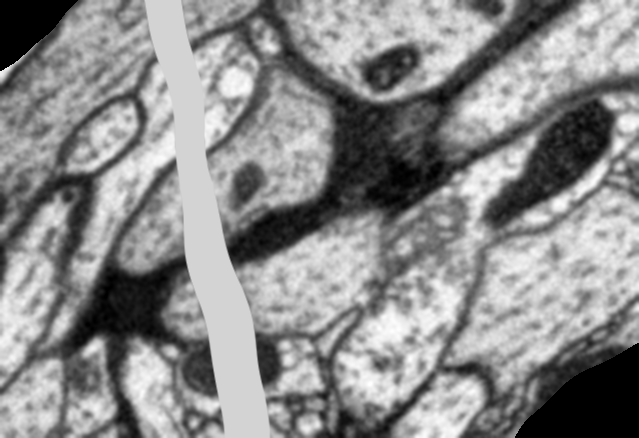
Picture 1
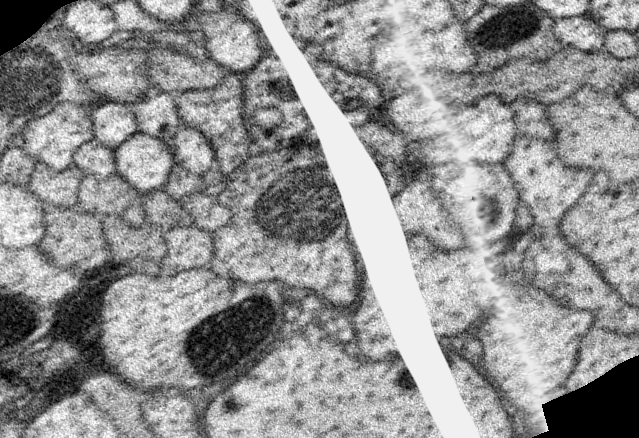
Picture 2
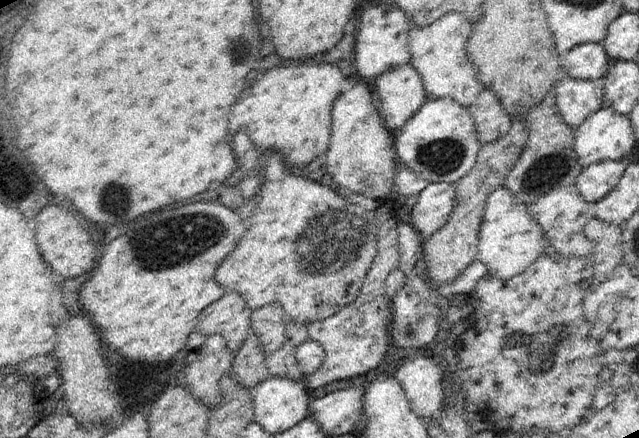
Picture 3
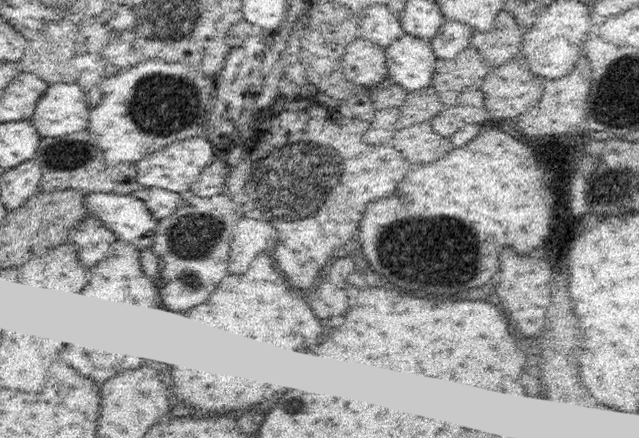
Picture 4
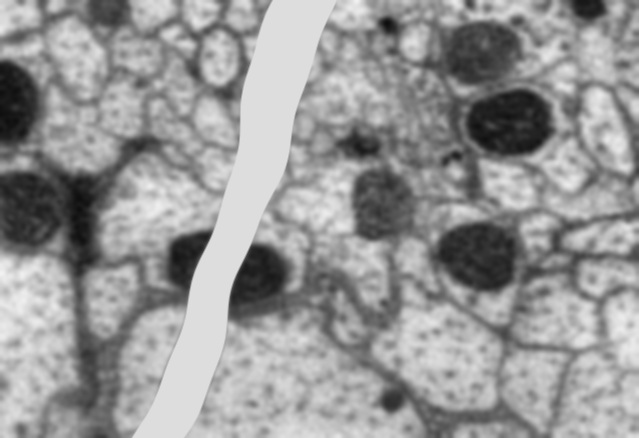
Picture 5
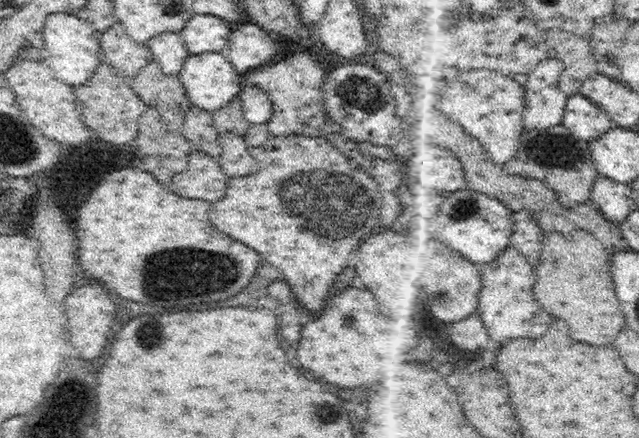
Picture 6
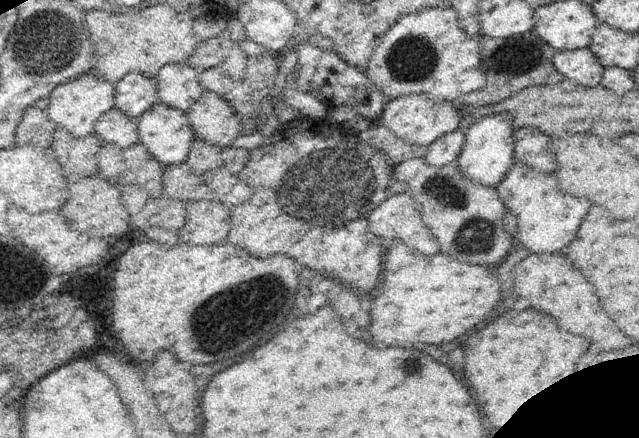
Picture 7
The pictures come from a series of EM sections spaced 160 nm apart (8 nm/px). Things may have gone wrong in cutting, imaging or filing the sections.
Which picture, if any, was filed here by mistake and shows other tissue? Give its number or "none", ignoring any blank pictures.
1

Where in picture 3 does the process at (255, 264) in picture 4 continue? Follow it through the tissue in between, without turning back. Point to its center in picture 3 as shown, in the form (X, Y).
(290, 111)

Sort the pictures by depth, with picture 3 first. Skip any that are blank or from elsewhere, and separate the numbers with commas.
3, 6, 2, 7, 4, 5

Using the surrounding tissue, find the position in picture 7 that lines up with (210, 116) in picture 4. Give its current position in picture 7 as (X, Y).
(377, 88)

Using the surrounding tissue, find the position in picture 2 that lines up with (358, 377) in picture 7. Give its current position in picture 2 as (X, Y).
(358, 387)

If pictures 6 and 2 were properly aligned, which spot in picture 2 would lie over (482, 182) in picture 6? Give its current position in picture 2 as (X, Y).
(451, 97)

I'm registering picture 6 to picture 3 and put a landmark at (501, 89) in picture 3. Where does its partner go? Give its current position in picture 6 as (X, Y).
(541, 246)

